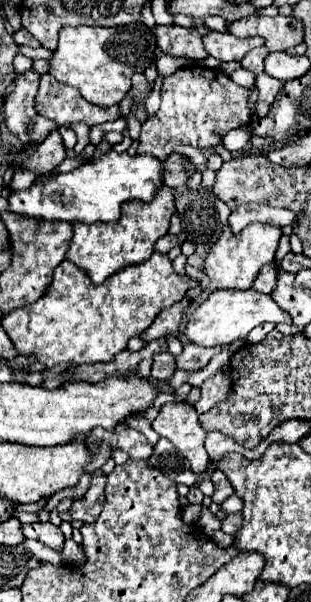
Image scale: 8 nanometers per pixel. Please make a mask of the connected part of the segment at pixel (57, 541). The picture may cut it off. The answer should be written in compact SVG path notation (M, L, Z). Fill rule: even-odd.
M37 522L37 524L21 524L21 526L23 526L21 530L23 530L23 536L25 536L25 538L41 540L45 546L61 552L65 538L63 538L59 526L55 526L55 524L51 524L51 522L45 522L45 524L39 524L39 522Z

